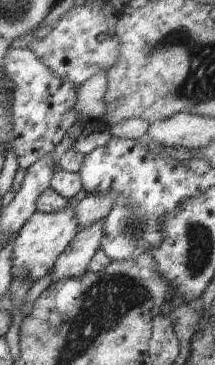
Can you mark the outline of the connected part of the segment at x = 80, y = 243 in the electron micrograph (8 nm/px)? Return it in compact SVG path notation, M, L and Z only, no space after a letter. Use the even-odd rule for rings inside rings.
M103 221L80 230L66 251L56 260L51 271L50 283L55 284L60 280L82 277L83 273L88 271L94 254L101 247L102 236Z

